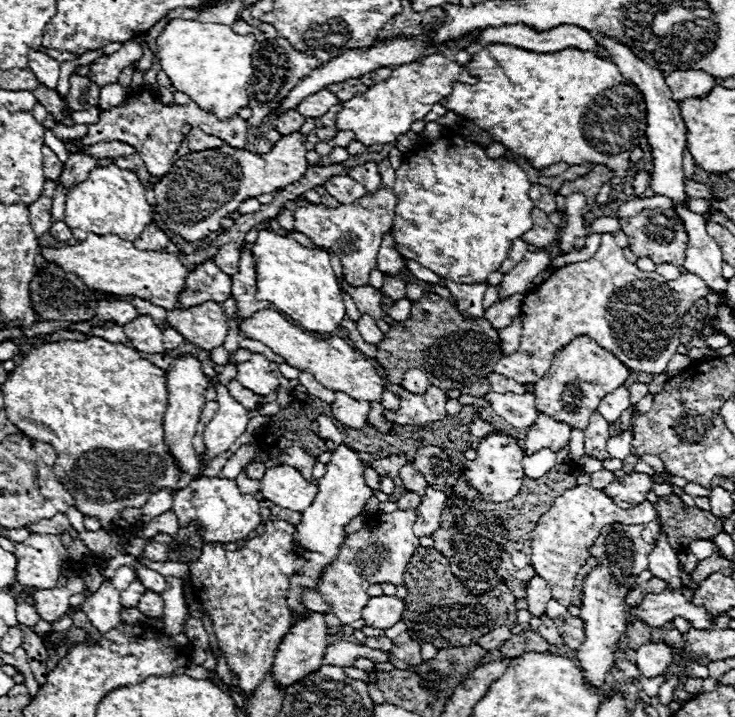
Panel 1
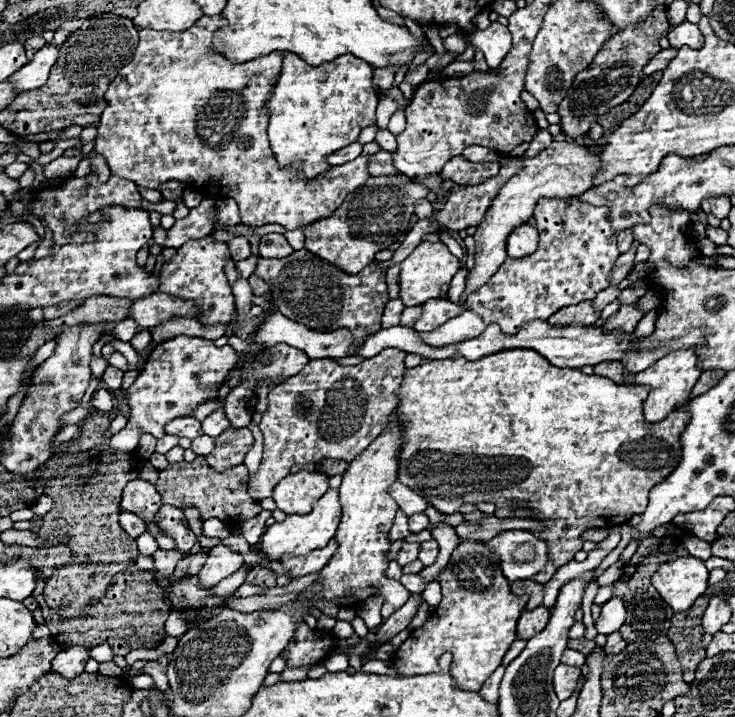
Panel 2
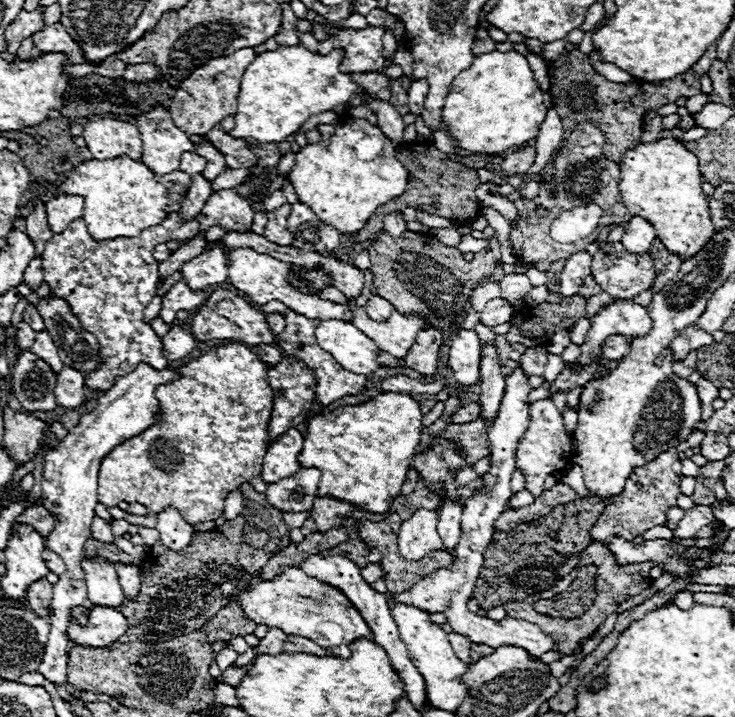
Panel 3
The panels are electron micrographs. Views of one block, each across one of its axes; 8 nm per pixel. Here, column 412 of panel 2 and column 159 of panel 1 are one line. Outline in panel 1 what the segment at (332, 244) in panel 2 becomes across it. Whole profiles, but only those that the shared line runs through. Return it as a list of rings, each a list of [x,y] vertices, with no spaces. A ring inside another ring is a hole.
[[[300,132],[282,136],[268,154],[254,154],[240,148],[220,146],[214,150],[190,152],[172,162],[172,168],[158,184],[152,186],[156,194],[156,218],[162,230],[172,230],[184,240],[194,242],[216,230],[228,212],[236,212],[238,204],[276,188],[286,188],[298,182],[306,170],[306,146]]]

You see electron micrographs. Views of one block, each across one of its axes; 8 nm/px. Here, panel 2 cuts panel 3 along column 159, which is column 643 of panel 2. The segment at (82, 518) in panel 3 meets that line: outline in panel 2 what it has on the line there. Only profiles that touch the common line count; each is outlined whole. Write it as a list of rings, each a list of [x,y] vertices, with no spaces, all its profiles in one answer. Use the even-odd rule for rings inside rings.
[[[692,348],[674,350],[674,352],[666,354],[664,358],[656,360],[650,368],[636,374],[636,384],[638,386],[648,386],[648,398],[644,400],[644,418],[646,418],[646,422],[652,422],[652,424],[660,422],[670,412],[676,412],[678,408],[682,408],[688,402],[694,384],[700,378],[700,370],[696,366],[696,360],[698,358],[696,358]]]

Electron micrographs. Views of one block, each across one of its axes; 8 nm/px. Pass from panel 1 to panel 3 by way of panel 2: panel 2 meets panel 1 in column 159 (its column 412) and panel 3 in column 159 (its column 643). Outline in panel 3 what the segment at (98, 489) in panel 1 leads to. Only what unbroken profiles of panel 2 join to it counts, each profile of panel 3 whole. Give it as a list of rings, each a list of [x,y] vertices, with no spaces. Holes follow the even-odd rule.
[[[242,344],[216,346],[206,354],[182,364],[178,368],[180,378],[170,384],[162,384],[156,392],[162,408],[156,424],[146,432],[126,440],[110,452],[100,466],[98,500],[106,508],[118,506],[118,502],[140,502],[150,512],[162,512],[162,508],[178,508],[188,524],[208,522],[222,516],[226,496],[248,482],[252,476],[260,476],[262,458],[268,448],[268,422],[274,406],[274,392],[268,384],[268,368]]]

